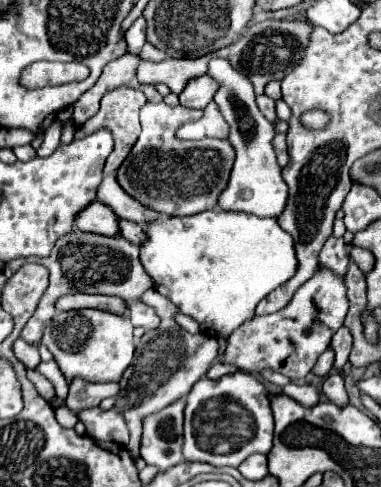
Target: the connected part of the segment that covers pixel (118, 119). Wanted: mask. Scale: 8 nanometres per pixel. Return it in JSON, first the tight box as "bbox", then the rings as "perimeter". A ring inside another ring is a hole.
{"bbox":[74,88,146,176],"perimeter":[[[116,88],[116,90],[108,92],[108,94],[102,98],[100,112],[98,112],[94,118],[90,118],[84,126],[78,126],[78,128],[76,128],[74,138],[86,138],[86,136],[101,128],[106,128],[106,130],[112,132],[114,150],[112,150],[112,154],[108,156],[106,166],[104,166],[104,174],[106,174],[106,176],[116,172],[116,166],[120,166],[120,162],[124,162],[124,156],[128,156],[132,144],[138,140],[138,134],[140,134],[138,110],[140,110],[144,104],[146,104],[146,96],[144,96],[140,90],[134,90],[134,88]]]}

